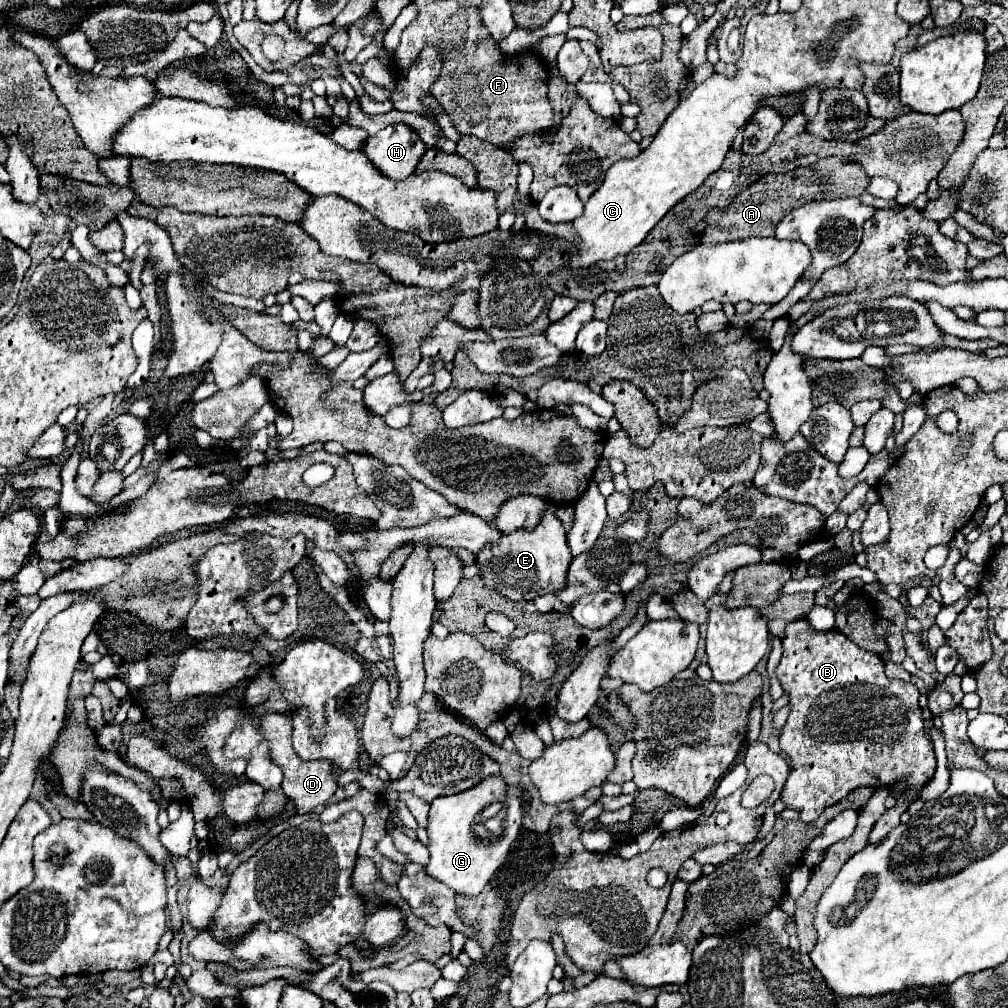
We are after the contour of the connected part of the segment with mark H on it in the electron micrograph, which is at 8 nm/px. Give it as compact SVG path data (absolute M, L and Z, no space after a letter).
M395 123L367 137L363 151L367 159L387 177L407 179L415 173L417 161L421 161L427 145L413 127Z

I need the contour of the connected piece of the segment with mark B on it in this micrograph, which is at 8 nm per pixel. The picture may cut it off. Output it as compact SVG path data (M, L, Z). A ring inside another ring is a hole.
M797 619L793 623L787 625L785 629L785 637L781 639L783 643L783 657L781 657L781 663L777 665L775 669L775 675L777 679L781 681L783 685L783 691L789 695L789 705L791 705L791 711L789 711L789 717L787 717L787 723L783 727L783 735L779 737L779 745L781 745L781 751L791 759L791 773L789 773L789 779L783 787L783 801L787 803L787 807L799 811L801 815L801 821L805 823L811 823L813 819L819 817L819 813L833 805L833 803L839 803L843 797L847 797L853 789L857 787L873 787L873 789L881 789L881 787L889 787L893 785L901 775L907 775L909 777L909 785L905 791L909 791L911 787L915 789L921 789L935 773L935 753L933 753L933 745L931 741L925 737L923 733L923 713L921 713L921 707L919 707L919 691L913 683L905 683L905 681L893 681L889 677L885 677L883 673L883 661L881 661L881 655L877 653L869 653L861 647L857 647L851 639L847 639L841 631L837 629L831 629L829 633L817 633L815 629L809 629L809 623L805 619Z

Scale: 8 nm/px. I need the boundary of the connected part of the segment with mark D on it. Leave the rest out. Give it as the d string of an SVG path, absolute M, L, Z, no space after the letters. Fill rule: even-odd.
M269 713L269 717L257 719L257 727L261 729L261 735L269 743L269 757L275 765L283 769L283 793L295 803L297 813L311 813L315 807L325 805L337 791L337 781L333 777L333 763L331 761L303 761L293 745L291 745L291 713Z

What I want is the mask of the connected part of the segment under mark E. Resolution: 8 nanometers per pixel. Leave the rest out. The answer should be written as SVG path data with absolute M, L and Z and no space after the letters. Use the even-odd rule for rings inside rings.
M549 505L535 531L501 533L497 545L487 545L477 555L477 563L483 567L481 577L485 585L493 587L511 601L531 601L547 593L557 593L557 589L565 589L565 577L571 559L573 555L567 545L565 529L557 519L553 505Z

